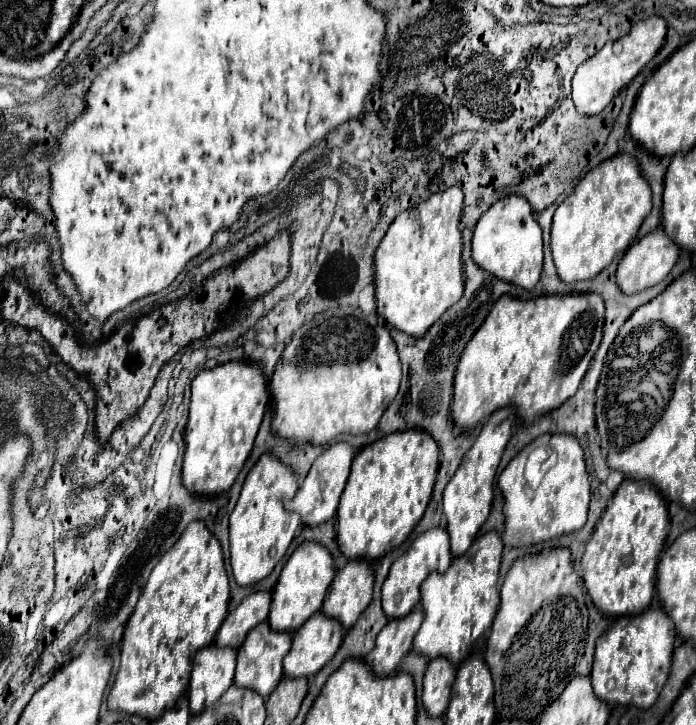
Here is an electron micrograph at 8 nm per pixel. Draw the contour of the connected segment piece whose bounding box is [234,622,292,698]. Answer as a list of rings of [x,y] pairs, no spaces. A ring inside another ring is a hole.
[[[266,622],[258,624],[256,630],[262,634],[266,648],[254,662],[246,658],[244,648],[238,650],[234,684],[240,688],[260,692],[260,696],[266,698],[282,680],[282,660],[290,652],[292,636],[288,632],[274,632]]]

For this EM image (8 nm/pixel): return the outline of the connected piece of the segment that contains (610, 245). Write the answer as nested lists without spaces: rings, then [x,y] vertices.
[[[616,154],[590,170],[554,212],[552,256],[560,280],[578,282],[602,272],[618,252],[634,242],[650,210],[652,190],[634,156]]]

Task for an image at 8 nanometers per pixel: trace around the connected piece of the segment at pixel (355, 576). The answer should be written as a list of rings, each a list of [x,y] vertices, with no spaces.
[[[362,558],[350,560],[342,570],[338,570],[332,588],[328,588],[328,596],[324,598],[322,612],[328,616],[336,616],[344,628],[352,628],[360,614],[372,602],[372,586],[374,586],[374,570]]]

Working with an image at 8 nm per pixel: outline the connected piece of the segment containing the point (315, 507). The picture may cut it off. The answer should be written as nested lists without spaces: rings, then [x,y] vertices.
[[[338,442],[338,444],[332,444],[328,450],[324,450],[316,462],[312,464],[308,476],[304,478],[298,494],[288,502],[288,508],[292,512],[298,512],[302,522],[308,524],[308,526],[318,526],[326,520],[330,520],[334,514],[336,514],[336,508],[338,508],[338,502],[340,502],[340,496],[344,492],[344,486],[346,486],[346,480],[350,476],[350,468],[352,468],[352,460],[356,456],[356,450],[346,444],[346,442]]]

